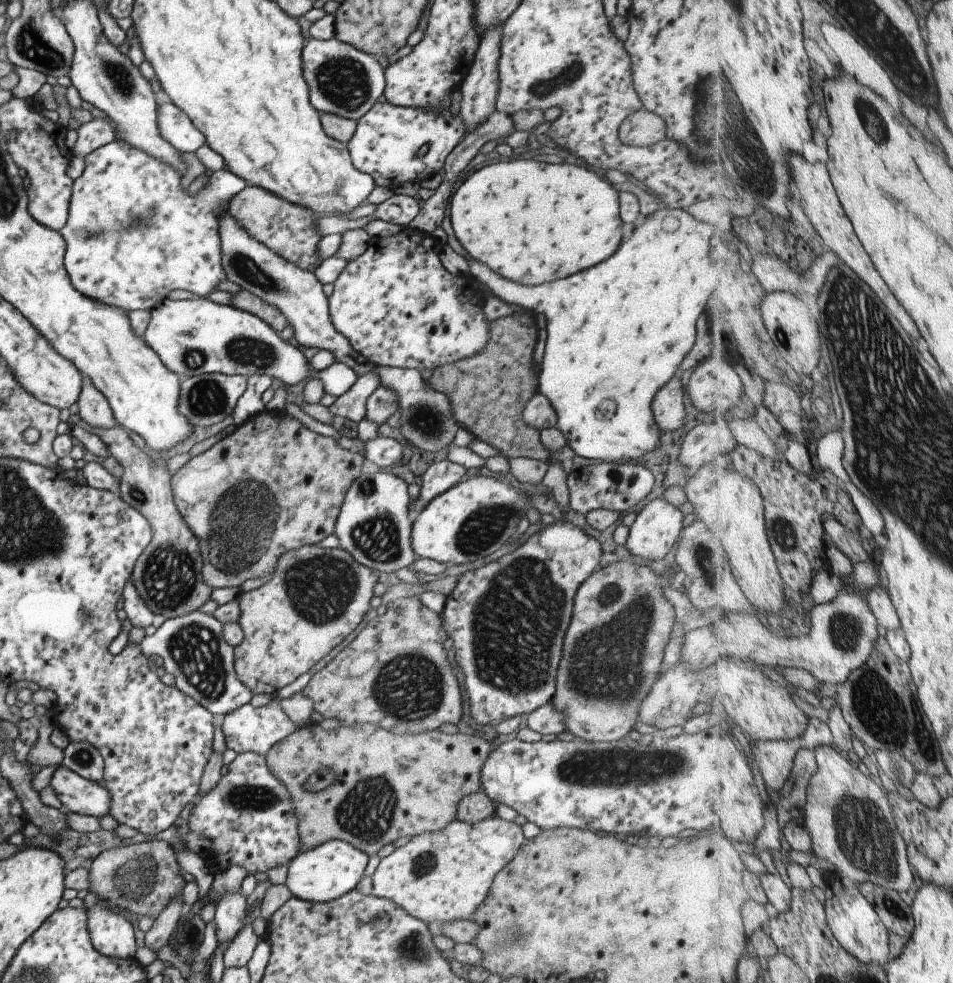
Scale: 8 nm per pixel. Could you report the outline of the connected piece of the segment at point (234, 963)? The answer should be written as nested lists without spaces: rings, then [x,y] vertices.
[[[245,924],[232,940],[226,945],[222,953],[222,964],[225,967],[245,967],[257,945],[259,936],[255,935],[253,928]]]

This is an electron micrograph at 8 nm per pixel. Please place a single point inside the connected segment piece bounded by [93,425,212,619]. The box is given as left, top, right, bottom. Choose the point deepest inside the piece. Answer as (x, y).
(167, 576)

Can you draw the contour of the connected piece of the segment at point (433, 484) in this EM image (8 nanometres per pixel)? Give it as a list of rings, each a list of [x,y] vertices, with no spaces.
[[[447,459],[430,464],[421,476],[420,493],[416,499],[410,500],[407,512],[421,510],[432,498],[457,484],[466,473],[466,467]]]

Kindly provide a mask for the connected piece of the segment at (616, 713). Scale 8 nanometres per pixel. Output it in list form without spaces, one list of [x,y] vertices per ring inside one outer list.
[[[613,562],[604,568],[595,569],[577,588],[572,602],[572,610],[570,614],[570,621],[566,628],[564,637],[562,638],[561,658],[558,662],[557,672],[554,682],[554,693],[551,697],[550,704],[557,712],[563,714],[563,724],[565,724],[565,731],[573,734],[579,741],[613,741],[631,738],[634,736],[634,729],[637,710],[639,710],[640,701],[647,696],[647,692],[651,690],[651,686],[658,679],[657,672],[663,660],[663,650],[669,638],[671,626],[677,619],[673,618],[673,606],[665,599],[662,590],[662,582],[657,575],[643,564],[637,562]]]

